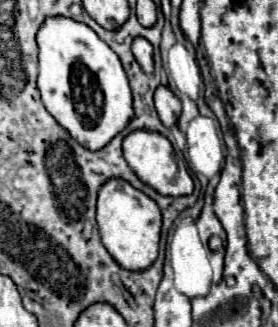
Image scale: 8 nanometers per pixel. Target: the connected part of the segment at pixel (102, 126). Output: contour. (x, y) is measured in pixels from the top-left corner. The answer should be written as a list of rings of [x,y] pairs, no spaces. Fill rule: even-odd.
[[[49,16],[37,30],[37,86],[45,108],[85,148],[103,148],[133,116],[131,88],[119,56],[87,24],[67,16]]]

